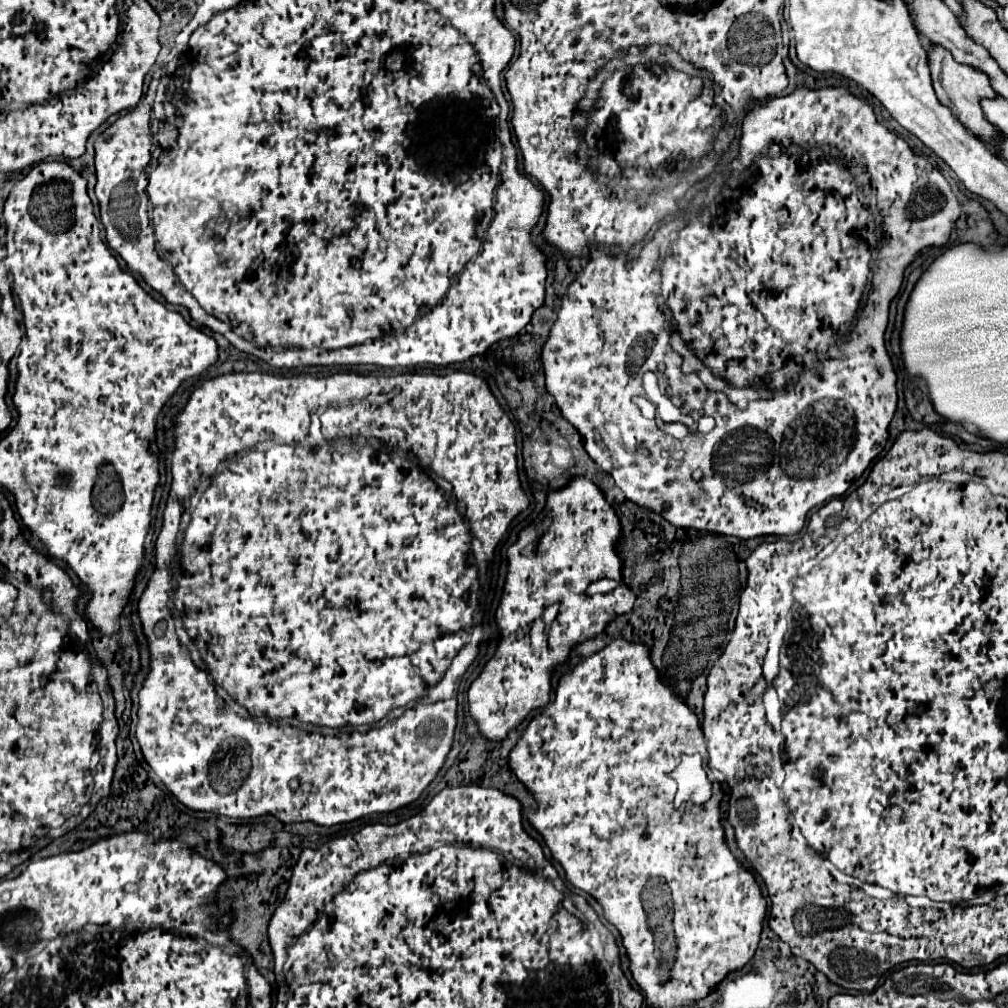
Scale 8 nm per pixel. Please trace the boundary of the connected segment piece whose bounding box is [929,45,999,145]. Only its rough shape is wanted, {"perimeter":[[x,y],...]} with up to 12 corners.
{"perimeter":[[933,45],[929,69],[943,105],[985,145],[997,129],[981,99],[997,93],[983,73]]}

